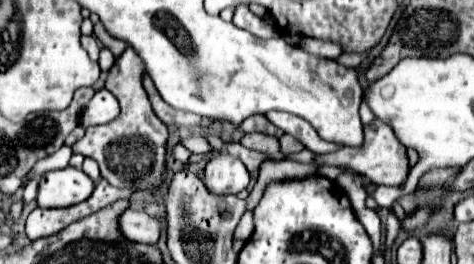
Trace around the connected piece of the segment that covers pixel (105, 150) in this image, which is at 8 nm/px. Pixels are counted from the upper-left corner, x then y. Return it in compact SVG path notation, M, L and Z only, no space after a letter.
M127 46L109 70L105 82L105 88L119 100L121 114L105 126L89 126L85 136L73 144L73 152L93 158L101 168L101 178L109 180L117 188L137 186L139 190L143 190L163 180L167 126L155 116L151 108L147 92L141 84L143 70L145 66L141 58L135 54L131 46Z

